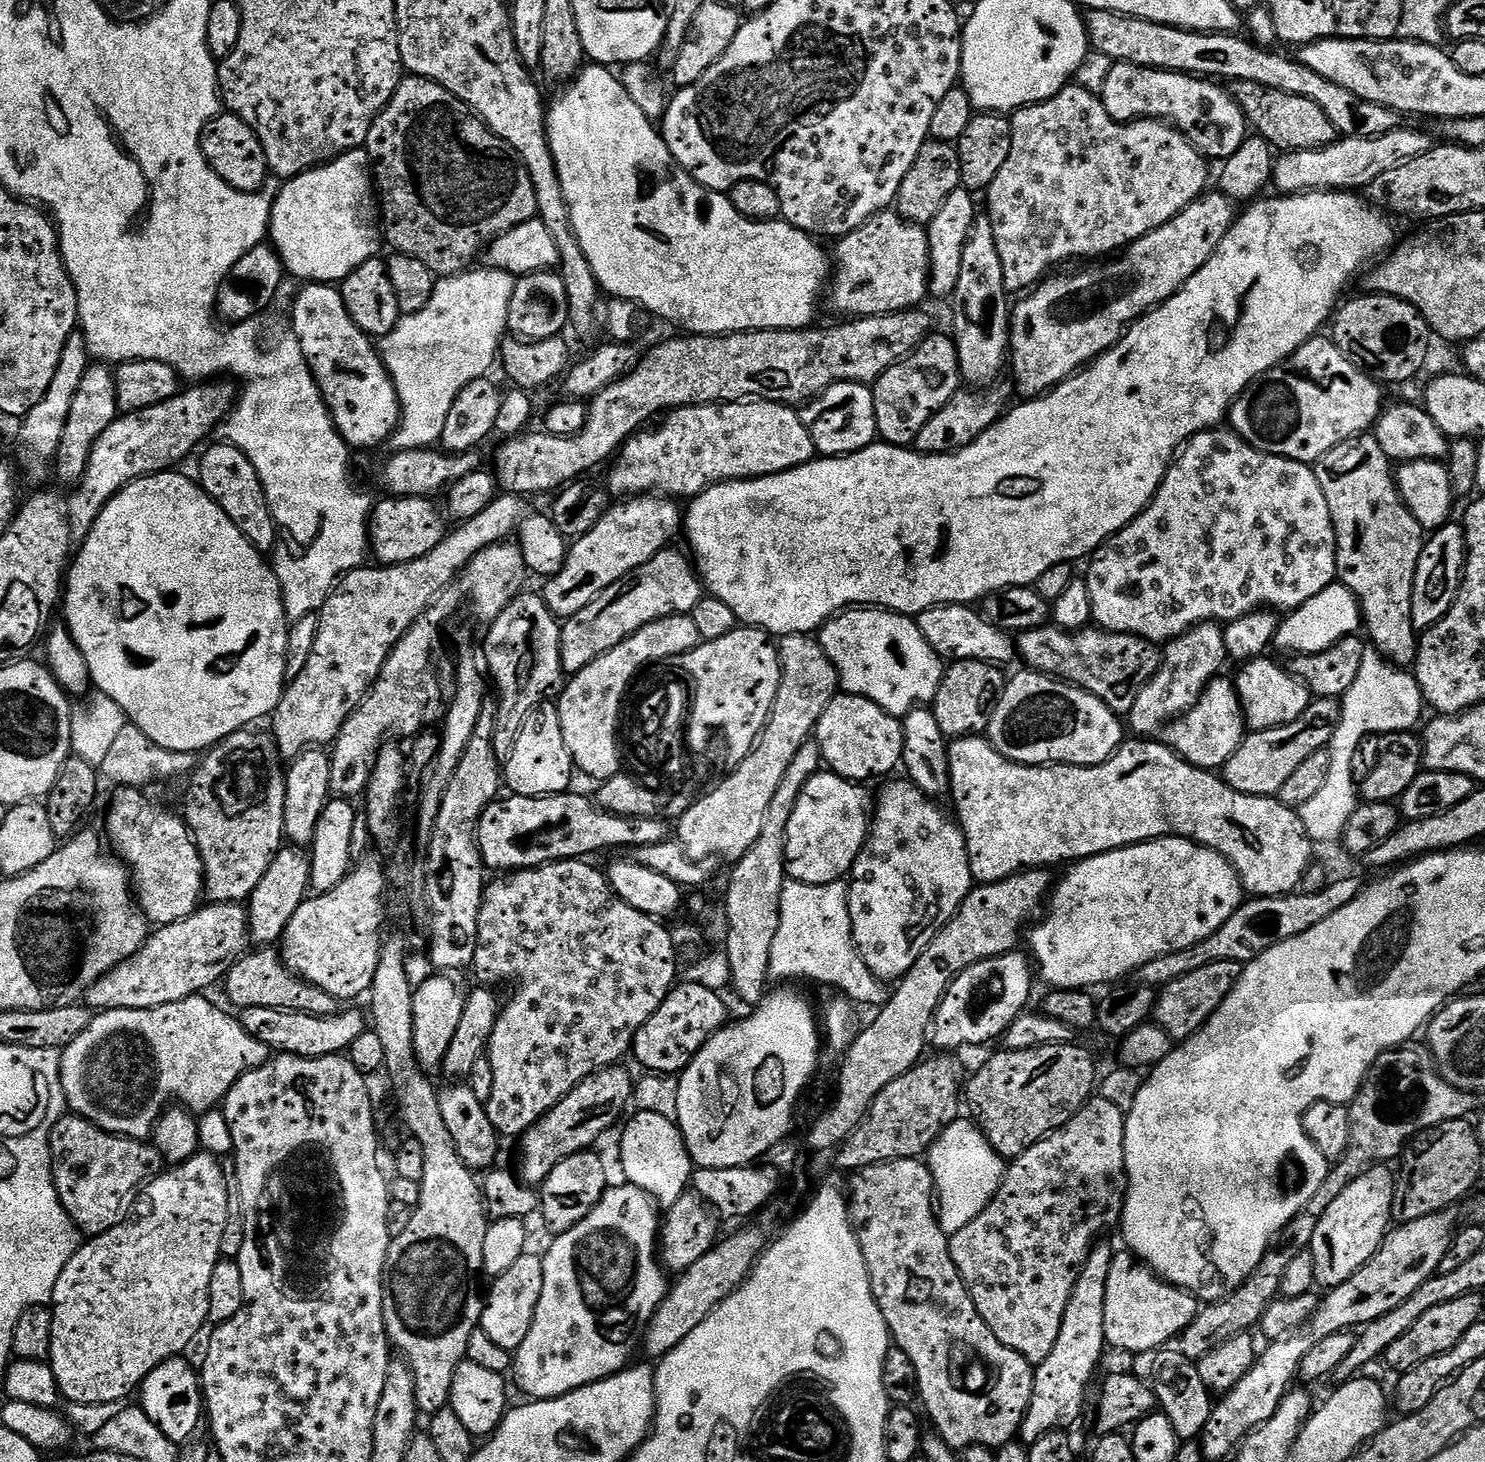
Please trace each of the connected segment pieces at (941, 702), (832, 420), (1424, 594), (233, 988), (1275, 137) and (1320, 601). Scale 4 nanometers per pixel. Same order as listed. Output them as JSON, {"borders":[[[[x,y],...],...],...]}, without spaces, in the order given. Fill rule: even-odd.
{"borders":[[[[957,660],[945,667],[938,694],[930,705],[934,718],[938,718],[938,726],[942,726],[944,736],[959,738],[987,733],[990,718],[1004,693],[1006,676],[1000,672],[1003,671],[987,660]]],[[[842,382],[830,386],[815,400],[807,401],[799,409],[799,414],[821,457],[861,452],[863,448],[869,448],[878,436],[872,389],[866,384]]],[[[1449,522],[1425,539],[1412,587],[1412,624],[1415,628],[1433,628],[1450,610],[1450,606],[1454,606],[1460,583],[1464,581],[1464,558],[1467,554],[1464,529],[1459,523]]],[[[264,950],[260,960],[255,960],[251,954],[245,954],[232,965],[226,977],[228,984],[228,1000],[236,1010],[266,1006],[267,1008],[287,1008],[293,1012],[305,1012],[315,1016],[335,1016],[338,1011],[338,1002],[330,994],[320,988],[296,979],[283,963],[277,953]],[[236,1007],[236,1008],[235,1008]]],[[[1245,80],[1231,81],[1230,95],[1244,111],[1244,119],[1254,129],[1255,135],[1267,140],[1277,153],[1309,152],[1315,148],[1325,148],[1338,138],[1334,122],[1326,118],[1326,110],[1310,102],[1310,98],[1286,94],[1282,90],[1274,90],[1258,82]]],[[[1334,582],[1322,590],[1322,594],[1314,594],[1300,608],[1293,608],[1287,613],[1288,617],[1280,620],[1280,628],[1276,631],[1275,647],[1291,654],[1318,654],[1322,650],[1330,650],[1343,636],[1359,633],[1362,628],[1360,601],[1348,587]]]]}

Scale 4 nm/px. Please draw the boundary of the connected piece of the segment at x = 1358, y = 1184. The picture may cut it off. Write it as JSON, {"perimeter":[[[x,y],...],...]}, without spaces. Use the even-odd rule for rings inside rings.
{"perimeter":[[[1373,1166],[1364,1172],[1330,1206],[1326,1206],[1326,1214],[1318,1222],[1318,1230],[1314,1230],[1311,1254],[1314,1262],[1314,1278],[1317,1285],[1324,1290],[1336,1288],[1346,1278],[1350,1278],[1382,1246],[1385,1236],[1393,1223],[1392,1195],[1396,1189],[1396,1176],[1388,1166]]]}

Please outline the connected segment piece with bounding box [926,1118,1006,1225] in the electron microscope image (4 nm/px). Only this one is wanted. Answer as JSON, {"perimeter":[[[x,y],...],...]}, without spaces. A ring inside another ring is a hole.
{"perimeter":[[[958,1118],[948,1125],[943,1134],[932,1143],[926,1156],[927,1163],[933,1169],[960,1168],[956,1176],[964,1183],[964,1188],[958,1189],[952,1196],[953,1202],[956,1203],[952,1212],[956,1215],[957,1225],[968,1223],[970,1217],[979,1214],[992,1201],[992,1194],[1000,1189],[1000,1183],[1004,1181],[1006,1171],[1005,1157],[999,1156],[992,1143],[984,1137],[984,1131],[979,1123],[964,1119]]]}

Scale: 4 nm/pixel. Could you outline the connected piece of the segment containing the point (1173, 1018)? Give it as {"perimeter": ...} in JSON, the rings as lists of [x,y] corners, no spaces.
{"perimeter":[[[1210,962],[1210,966],[1202,966],[1202,970],[1194,970],[1194,974],[1174,978],[1174,982],[1159,989],[1154,1023],[1162,1030],[1166,1030],[1166,1034],[1173,1042],[1187,1040],[1208,1022],[1218,1010],[1218,1006],[1222,1006],[1222,1002],[1239,982],[1241,971],[1241,965],[1234,962]]]}

